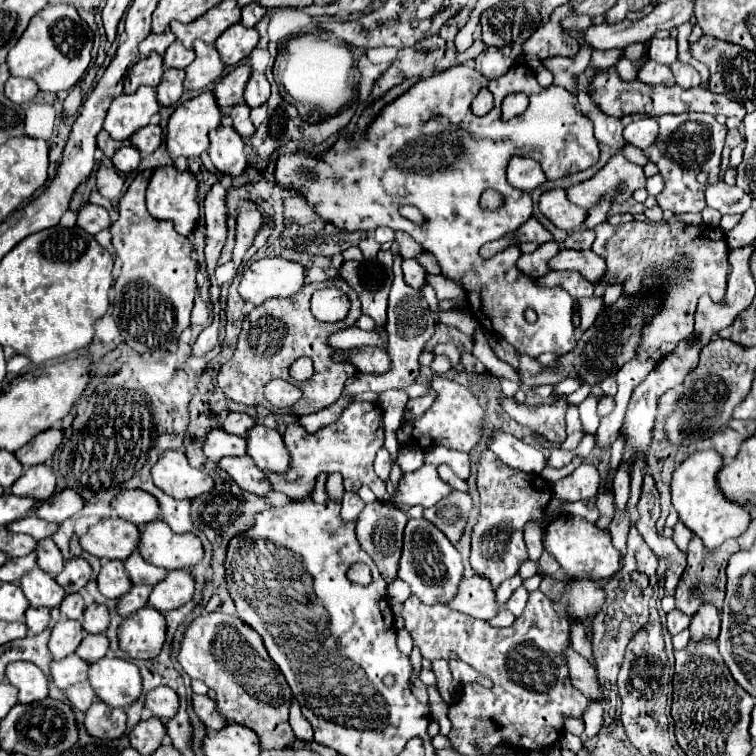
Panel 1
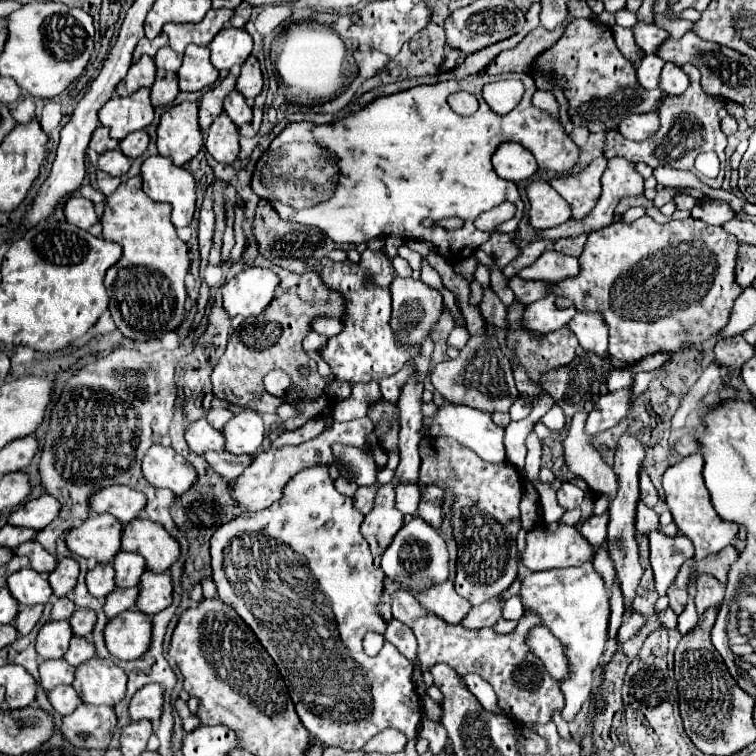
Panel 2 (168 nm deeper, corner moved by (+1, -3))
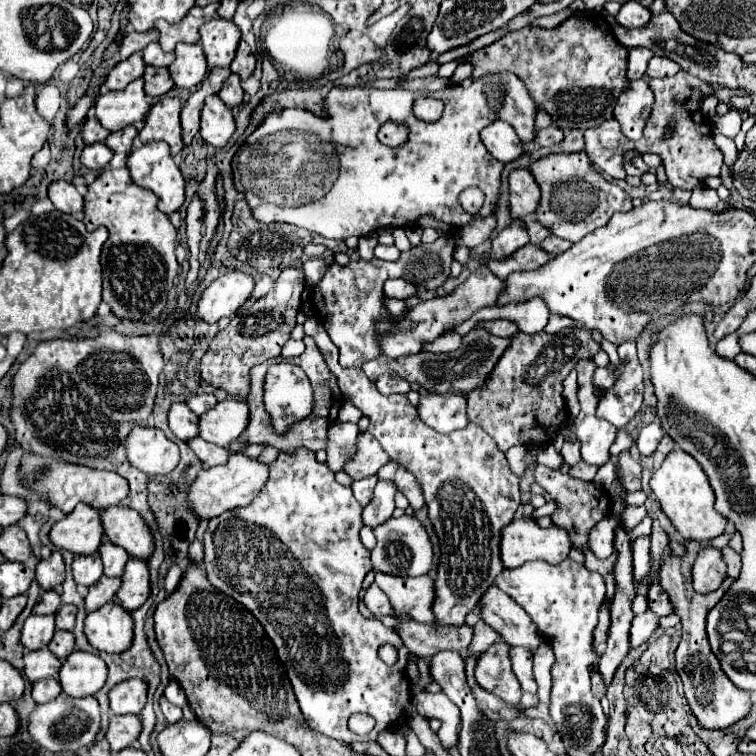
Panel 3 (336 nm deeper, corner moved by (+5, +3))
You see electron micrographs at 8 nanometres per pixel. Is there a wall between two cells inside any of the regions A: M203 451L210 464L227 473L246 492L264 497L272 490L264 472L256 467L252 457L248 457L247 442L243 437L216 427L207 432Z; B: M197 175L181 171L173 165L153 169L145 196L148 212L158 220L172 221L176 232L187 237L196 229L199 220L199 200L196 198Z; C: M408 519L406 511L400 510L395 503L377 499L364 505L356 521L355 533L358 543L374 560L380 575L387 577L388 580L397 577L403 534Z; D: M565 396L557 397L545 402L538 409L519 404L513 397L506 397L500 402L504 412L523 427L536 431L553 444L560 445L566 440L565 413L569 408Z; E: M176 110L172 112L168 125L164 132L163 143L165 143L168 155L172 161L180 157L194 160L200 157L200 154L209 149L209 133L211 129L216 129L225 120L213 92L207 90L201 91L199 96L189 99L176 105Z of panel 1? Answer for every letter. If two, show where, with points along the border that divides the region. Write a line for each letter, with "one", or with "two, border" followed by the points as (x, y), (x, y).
A: two, border (246, 453), (222, 457), (214, 464)
B: one
C: one
D: one
E: one

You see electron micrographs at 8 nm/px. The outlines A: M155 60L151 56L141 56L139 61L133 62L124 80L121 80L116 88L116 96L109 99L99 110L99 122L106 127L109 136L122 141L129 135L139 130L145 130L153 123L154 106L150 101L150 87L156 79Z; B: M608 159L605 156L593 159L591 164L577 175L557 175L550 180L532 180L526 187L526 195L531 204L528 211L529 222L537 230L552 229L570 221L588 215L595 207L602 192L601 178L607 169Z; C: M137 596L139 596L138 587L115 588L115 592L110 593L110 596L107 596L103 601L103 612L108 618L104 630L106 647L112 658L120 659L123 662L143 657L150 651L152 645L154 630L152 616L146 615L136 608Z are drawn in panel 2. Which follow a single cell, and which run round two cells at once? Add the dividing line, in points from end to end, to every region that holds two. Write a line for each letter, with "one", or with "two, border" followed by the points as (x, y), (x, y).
A: two, border (149, 88), (141, 86), (127, 96), (117, 95)
B: two, border (548, 180), (550, 186), (569, 206), (572, 217)
C: two, border (135, 608), (127, 608), (108, 620)

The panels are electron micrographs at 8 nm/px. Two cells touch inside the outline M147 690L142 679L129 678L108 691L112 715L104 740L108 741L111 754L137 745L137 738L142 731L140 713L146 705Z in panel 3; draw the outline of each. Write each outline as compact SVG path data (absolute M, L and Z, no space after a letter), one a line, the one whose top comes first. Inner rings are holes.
M129 678L108 691L108 702L114 716L134 714L140 716L146 705L147 685L142 679Z
M134 714L111 715L105 739L109 743L111 754L117 753L125 747L137 745L137 738L142 731L140 716Z

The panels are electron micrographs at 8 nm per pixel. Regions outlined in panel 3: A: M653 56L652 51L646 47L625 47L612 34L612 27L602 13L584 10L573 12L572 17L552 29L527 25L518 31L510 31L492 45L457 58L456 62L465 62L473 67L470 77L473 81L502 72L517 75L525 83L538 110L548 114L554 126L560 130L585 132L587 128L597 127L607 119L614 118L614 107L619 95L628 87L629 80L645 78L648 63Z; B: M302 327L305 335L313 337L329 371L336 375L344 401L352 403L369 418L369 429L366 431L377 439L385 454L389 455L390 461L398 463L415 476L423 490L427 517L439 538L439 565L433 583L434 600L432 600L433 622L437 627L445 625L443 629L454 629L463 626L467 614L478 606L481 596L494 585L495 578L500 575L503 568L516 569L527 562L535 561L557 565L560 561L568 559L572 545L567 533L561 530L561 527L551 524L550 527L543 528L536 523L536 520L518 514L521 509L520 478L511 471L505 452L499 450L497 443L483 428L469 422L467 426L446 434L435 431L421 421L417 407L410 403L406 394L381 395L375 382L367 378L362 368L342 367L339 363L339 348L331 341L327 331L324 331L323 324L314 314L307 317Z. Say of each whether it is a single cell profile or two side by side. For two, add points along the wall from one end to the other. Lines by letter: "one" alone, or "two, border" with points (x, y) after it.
A: two, border (628, 48), (625, 74), (629, 79)
B: two, border (518, 514), (499, 532), (498, 549), (500, 562), (503, 567)

